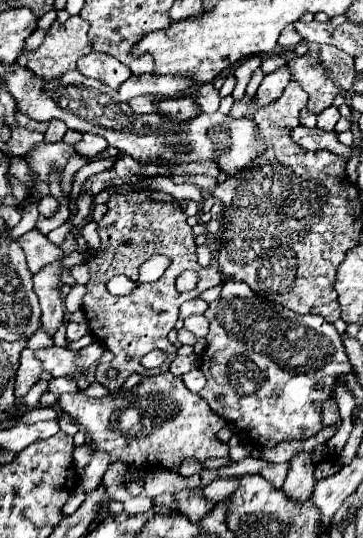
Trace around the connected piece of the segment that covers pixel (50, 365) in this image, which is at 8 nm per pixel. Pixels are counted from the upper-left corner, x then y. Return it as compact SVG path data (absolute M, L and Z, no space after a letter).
M48 347L38 349L36 357L44 363L44 369L52 373L52 377L74 377L80 393L88 389L88 369L78 369L78 351L70 351L64 347Z

